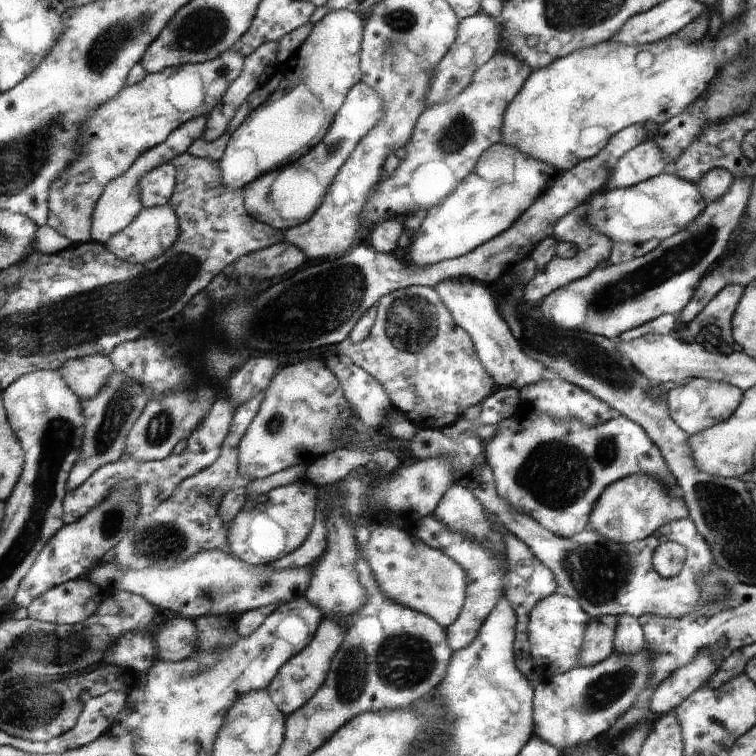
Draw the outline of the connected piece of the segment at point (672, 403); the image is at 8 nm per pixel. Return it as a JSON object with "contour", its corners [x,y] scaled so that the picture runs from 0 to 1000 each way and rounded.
{"contour":[[[915,500],[913,505],[899,508],[884,519],[881,537],[885,538],[892,558],[911,575],[917,575],[926,574],[951,558],[963,557],[979,540],[981,529],[984,519],[975,511],[934,500]]]}

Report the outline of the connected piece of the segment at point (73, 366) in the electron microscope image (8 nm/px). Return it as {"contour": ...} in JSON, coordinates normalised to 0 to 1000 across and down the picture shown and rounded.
{"contour":[[[134,468],[97,474],[81,487],[82,500],[107,529],[127,526],[151,491],[144,470]]]}

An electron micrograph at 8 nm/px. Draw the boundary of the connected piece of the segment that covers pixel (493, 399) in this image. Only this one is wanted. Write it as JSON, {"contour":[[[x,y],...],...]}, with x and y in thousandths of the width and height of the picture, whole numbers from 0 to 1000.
{"contour":[[[675,512],[659,515],[642,530],[638,530],[640,542],[632,558],[659,561],[659,558],[675,553],[688,536],[687,516]]]}

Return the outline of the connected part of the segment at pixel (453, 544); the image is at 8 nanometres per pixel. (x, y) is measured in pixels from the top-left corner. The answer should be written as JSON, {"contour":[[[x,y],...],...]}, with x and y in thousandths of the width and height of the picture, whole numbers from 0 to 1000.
{"contour":[[[573,680],[552,689],[541,689],[536,701],[566,722],[585,729],[585,733],[594,734],[601,743],[606,743],[611,749],[611,754],[615,754],[620,767],[619,788],[614,804],[610,807],[610,815],[591,835],[594,853],[599,862],[619,857],[626,852],[627,844],[636,836],[638,827],[646,820],[647,812],[652,810],[667,787],[669,769],[667,767],[667,757],[664,757],[664,743],[656,738],[653,730],[640,725],[635,717],[630,717],[630,714],[624,714],[624,712],[608,706],[608,704],[601,704],[598,698],[593,698],[587,690],[582,690]]]}

